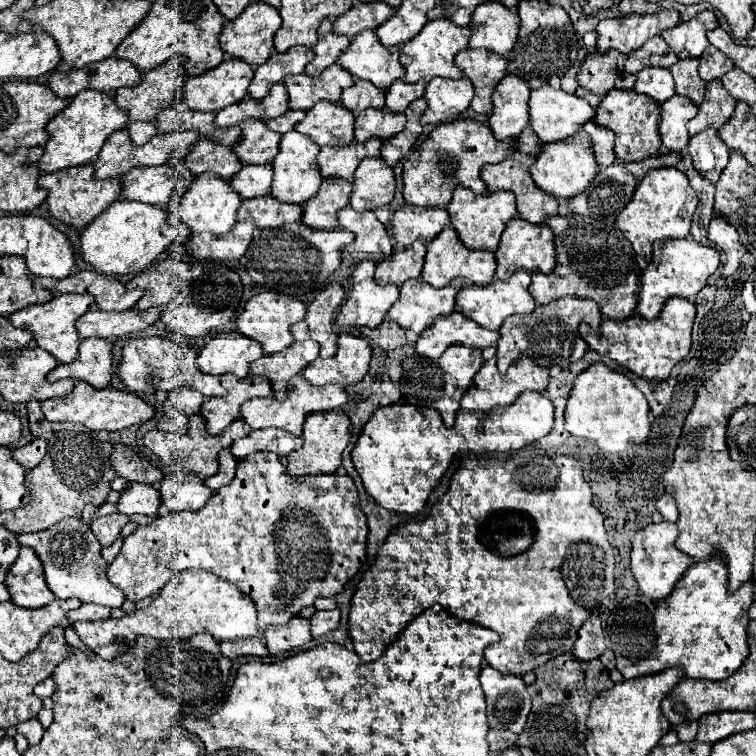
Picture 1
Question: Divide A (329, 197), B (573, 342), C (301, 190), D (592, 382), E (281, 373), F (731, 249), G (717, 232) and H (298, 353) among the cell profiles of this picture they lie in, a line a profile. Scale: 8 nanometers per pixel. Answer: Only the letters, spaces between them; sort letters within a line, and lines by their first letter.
A
B
C
D
E H
F G

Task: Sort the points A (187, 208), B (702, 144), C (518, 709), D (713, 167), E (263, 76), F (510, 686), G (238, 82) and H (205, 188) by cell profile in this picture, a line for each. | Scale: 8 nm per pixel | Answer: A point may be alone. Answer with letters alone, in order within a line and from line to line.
A H
B D
C F
E
G

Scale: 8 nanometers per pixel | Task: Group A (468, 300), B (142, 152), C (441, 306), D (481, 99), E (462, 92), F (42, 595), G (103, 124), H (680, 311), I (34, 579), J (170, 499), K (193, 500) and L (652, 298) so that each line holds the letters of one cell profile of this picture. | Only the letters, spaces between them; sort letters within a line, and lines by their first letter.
A
B
C
D
E
F I
G
H
J K
L

